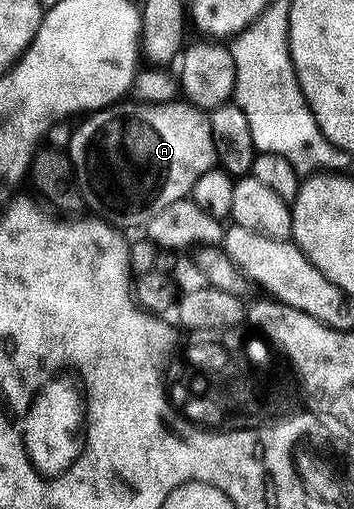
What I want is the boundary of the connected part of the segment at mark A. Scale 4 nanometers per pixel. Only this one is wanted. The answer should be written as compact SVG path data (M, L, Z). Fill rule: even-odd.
M189 101L126 102L87 114L68 146L72 179L83 204L94 199L97 214L118 229L141 228L172 201L187 198L192 185L216 163L207 112Z

